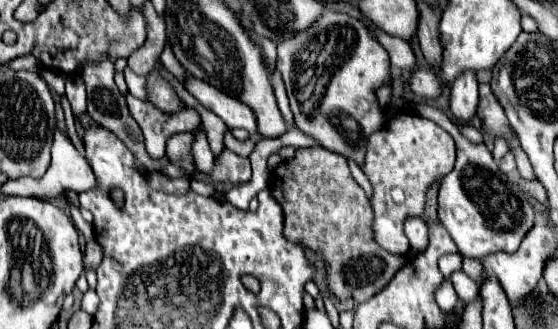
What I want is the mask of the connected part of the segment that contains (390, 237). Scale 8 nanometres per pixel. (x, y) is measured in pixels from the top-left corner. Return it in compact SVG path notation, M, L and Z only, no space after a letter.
M403 110L399 114L395 114L393 118L389 118L385 122L385 126L377 132L373 132L369 136L369 144L367 144L367 156L365 156L365 166L363 172L369 178L369 182L375 188L375 196L371 198L373 204L373 212L375 212L375 222L373 222L373 232L377 242L391 254L407 254L407 238L403 234L403 222L407 216L423 216L423 204L425 204L425 190L429 188L431 182L435 182L437 178L445 176L451 172L455 164L455 142L453 138L441 128L437 126L433 120L423 118L417 112L409 112Z

